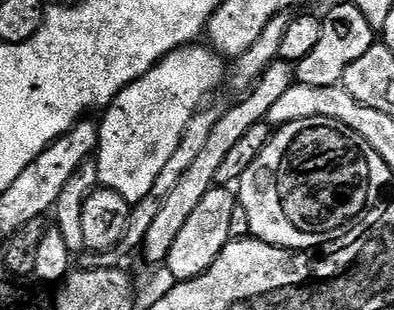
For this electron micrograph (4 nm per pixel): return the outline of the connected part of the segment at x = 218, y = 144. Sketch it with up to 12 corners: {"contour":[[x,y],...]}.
{"contour":[[271,62],[225,109],[200,155],[166,196],[142,247],[167,263],[178,232],[216,186],[234,144],[297,85],[296,67]]}

